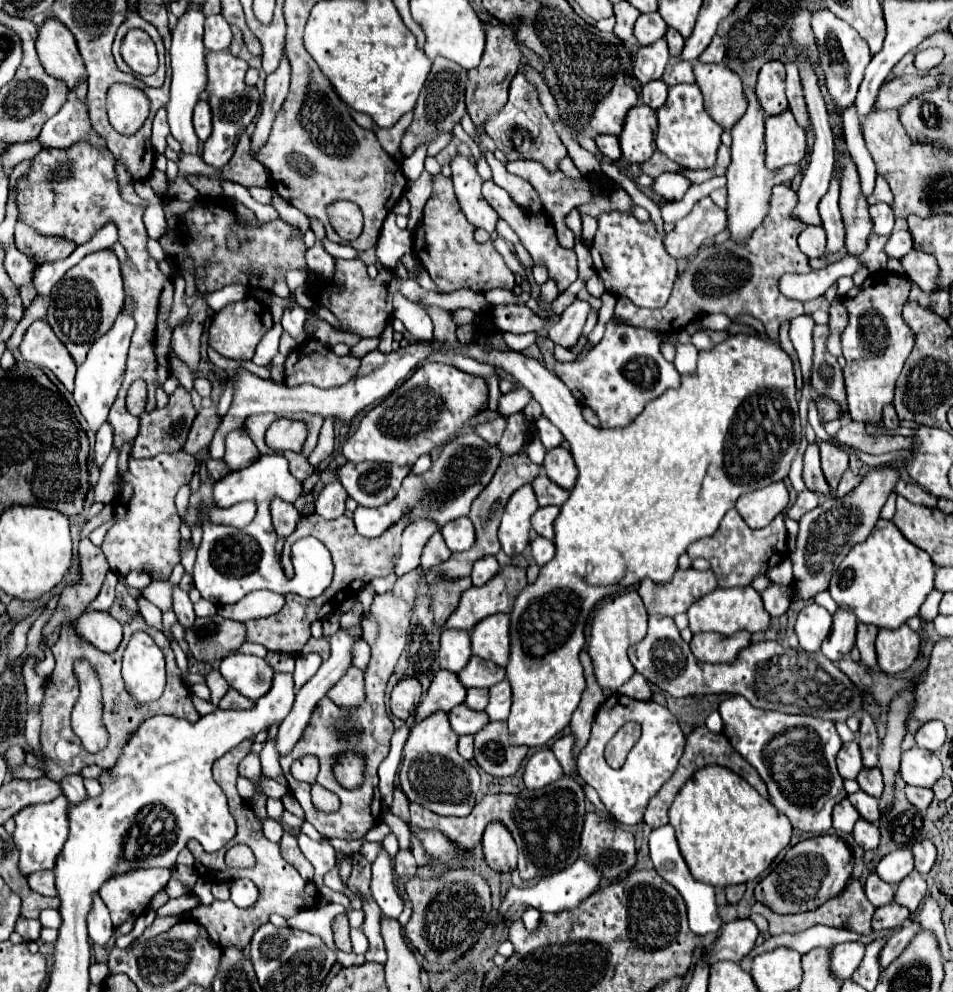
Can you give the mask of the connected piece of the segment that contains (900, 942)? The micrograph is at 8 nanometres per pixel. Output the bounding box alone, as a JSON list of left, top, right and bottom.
[880,923,920,969]

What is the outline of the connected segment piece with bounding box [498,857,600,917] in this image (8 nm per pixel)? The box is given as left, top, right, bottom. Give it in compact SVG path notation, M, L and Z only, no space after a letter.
M580 857L576 863L572 863L564 871L560 871L560 873L552 875L552 877L542 877L534 885L522 888L510 887L498 909L498 916L504 915L514 903L522 903L522 905L534 907L540 913L566 911L566 909L572 909L572 907L580 905L588 895L592 895L592 891L598 889L598 885L600 885L600 877L598 877L596 869L584 857Z

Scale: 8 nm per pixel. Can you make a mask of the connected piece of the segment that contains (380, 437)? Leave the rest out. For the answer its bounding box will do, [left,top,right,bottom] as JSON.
[342,363,488,463]

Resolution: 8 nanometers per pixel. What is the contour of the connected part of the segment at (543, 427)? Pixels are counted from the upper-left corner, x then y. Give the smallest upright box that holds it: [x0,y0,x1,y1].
[534,415,564,451]

